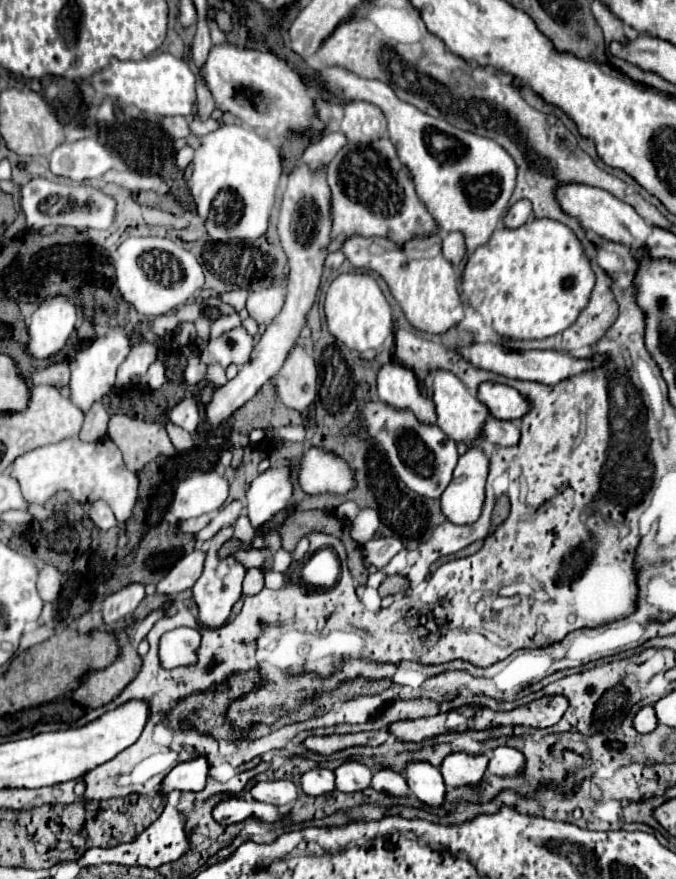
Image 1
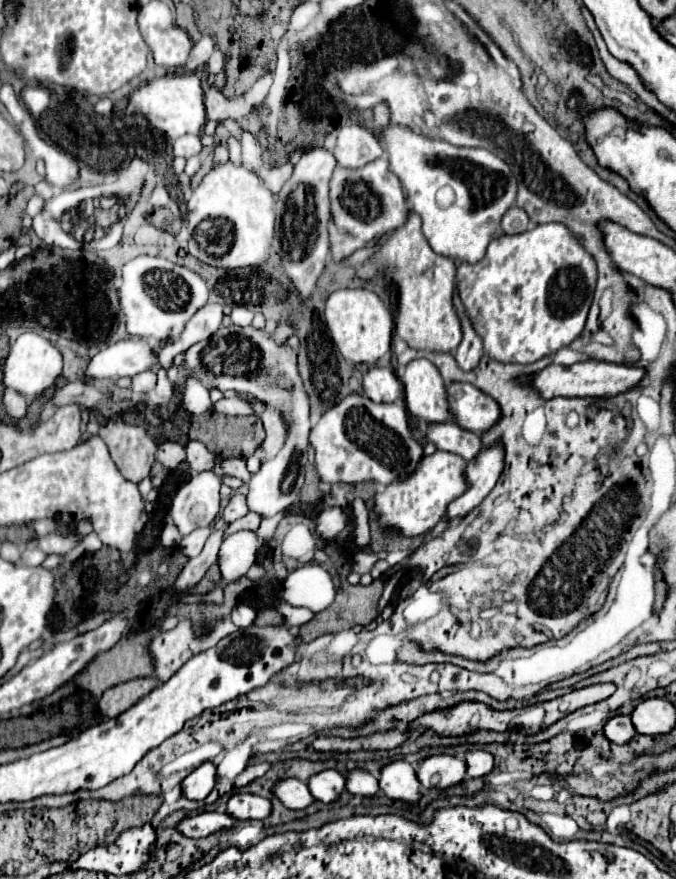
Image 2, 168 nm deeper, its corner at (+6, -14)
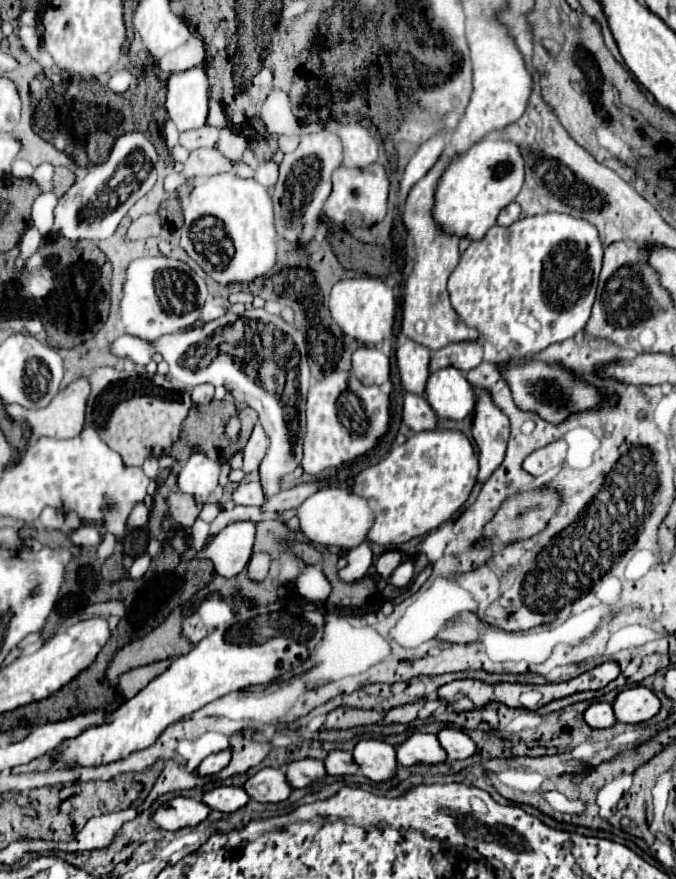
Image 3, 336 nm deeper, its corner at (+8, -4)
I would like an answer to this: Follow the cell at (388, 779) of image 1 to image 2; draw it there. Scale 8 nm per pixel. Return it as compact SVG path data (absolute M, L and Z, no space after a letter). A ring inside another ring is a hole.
M354 769L346 777L346 789L358 797L376 797L378 795L378 779L368 771Z

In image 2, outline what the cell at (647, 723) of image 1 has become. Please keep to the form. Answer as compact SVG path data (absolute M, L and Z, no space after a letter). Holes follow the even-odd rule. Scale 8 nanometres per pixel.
M616 715L612 717L606 727L604 727L604 735L612 741L612 743L618 743L618 745L624 745L628 743L634 735L636 735L636 729L634 729L634 723L628 715Z

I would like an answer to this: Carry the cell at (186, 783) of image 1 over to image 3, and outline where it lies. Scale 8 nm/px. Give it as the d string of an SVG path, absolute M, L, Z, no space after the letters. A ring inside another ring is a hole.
M228 747L228 749L224 749L224 751L220 751L220 753L214 753L214 755L208 755L200 765L198 765L198 775L212 775L212 773L218 773L218 771L222 771L228 763L230 763L230 759L232 759L232 747Z

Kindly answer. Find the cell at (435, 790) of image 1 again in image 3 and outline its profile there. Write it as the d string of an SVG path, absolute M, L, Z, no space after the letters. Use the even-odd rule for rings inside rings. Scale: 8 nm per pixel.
M362 739L352 749L354 763L372 781L386 781L396 773L396 749L378 739Z

